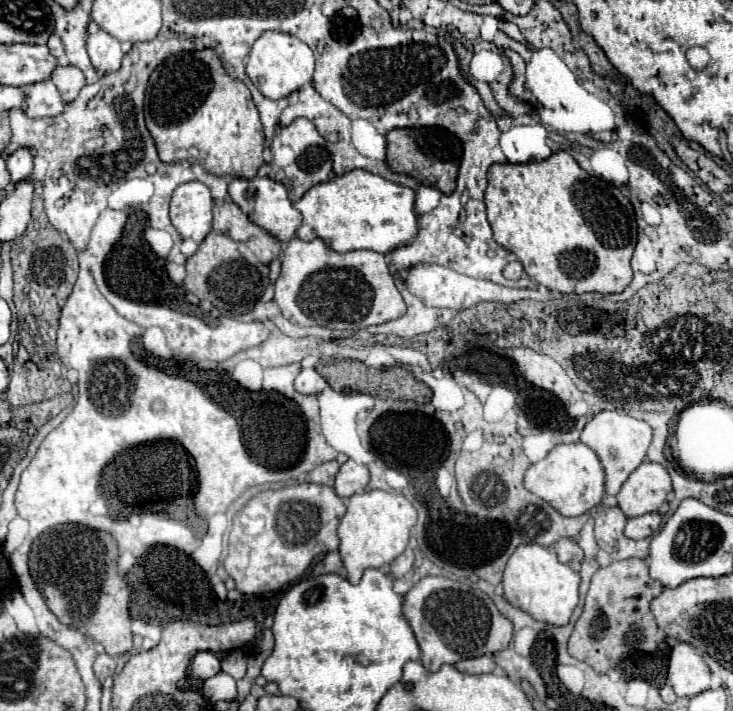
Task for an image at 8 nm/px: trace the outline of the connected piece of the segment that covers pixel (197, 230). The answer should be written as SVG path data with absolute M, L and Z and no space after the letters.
M199 181L183 183L173 191L171 197L171 223L183 239L189 237L195 243L201 243L211 231L213 205L215 201L207 185Z

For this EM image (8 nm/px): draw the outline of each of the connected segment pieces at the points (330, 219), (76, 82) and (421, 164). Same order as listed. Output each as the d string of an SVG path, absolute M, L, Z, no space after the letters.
M355 169L333 181L311 187L297 203L295 209L303 215L303 225L297 237L309 241L311 237L323 239L323 243L337 251L347 253L355 249L367 249L375 253L389 253L395 247L407 245L417 233L415 191L395 185L379 175Z
M57 65L55 71L51 73L51 81L55 83L55 87L61 93L61 99L65 103L71 103L71 99L75 99L75 95L81 91L81 87L85 85L85 77L77 67L71 65Z
M393 129L387 133L387 165L393 173L415 177L427 187L439 189L443 195L455 191L457 163L427 159L415 145L407 129Z

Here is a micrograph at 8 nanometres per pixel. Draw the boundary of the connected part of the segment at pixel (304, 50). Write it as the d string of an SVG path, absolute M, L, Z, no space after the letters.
M265 31L253 43L245 71L247 71L247 77L253 81L253 85L267 99L283 99L311 81L313 67L315 67L315 57L313 57L313 51L305 43L301 43L297 37L287 35L287 33Z

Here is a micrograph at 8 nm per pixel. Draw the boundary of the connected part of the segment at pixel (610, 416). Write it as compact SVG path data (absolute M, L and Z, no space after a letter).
M601 411L585 425L579 441L585 443L587 447L591 447L603 465L605 495L617 495L621 485L629 477L629 473L643 463L647 447L651 443L651 435L653 435L653 429L645 421L633 419L633 417L617 413L617 411Z

